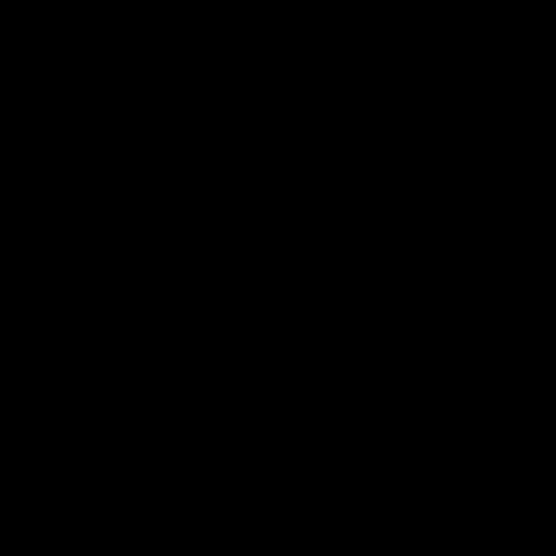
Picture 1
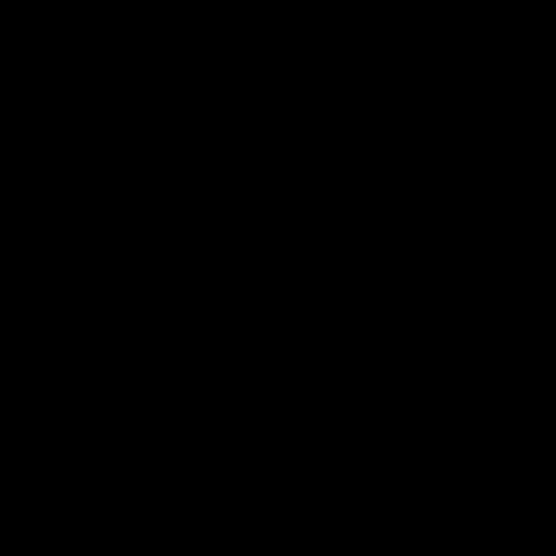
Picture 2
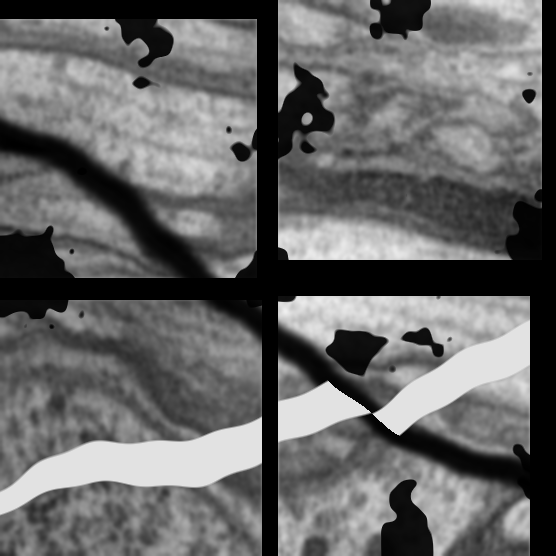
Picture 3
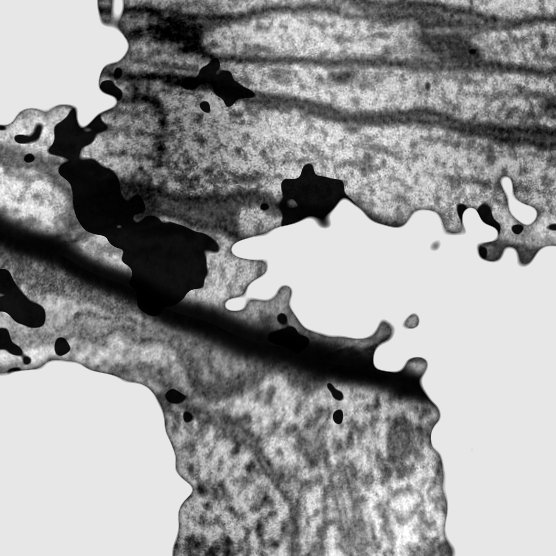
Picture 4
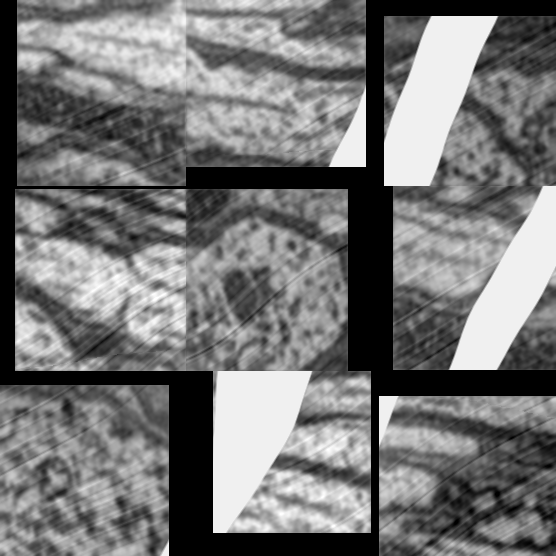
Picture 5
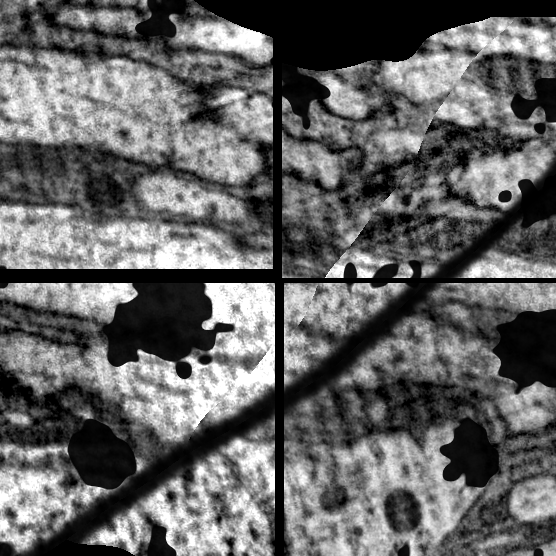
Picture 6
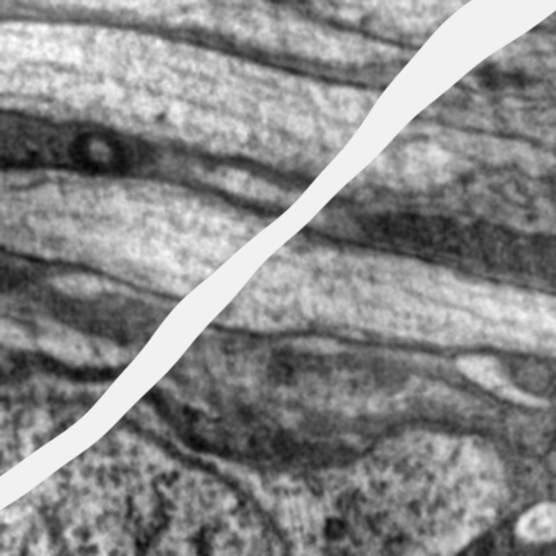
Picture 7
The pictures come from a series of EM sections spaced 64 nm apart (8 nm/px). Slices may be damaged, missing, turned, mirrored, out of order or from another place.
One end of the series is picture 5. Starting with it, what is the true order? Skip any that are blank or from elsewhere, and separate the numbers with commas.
5, 4, 7, 3, 6

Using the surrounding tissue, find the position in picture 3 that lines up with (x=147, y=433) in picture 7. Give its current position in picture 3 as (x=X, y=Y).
(x=129, y=396)

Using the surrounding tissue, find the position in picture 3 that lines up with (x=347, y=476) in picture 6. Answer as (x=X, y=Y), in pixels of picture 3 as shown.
(x=327, y=529)

